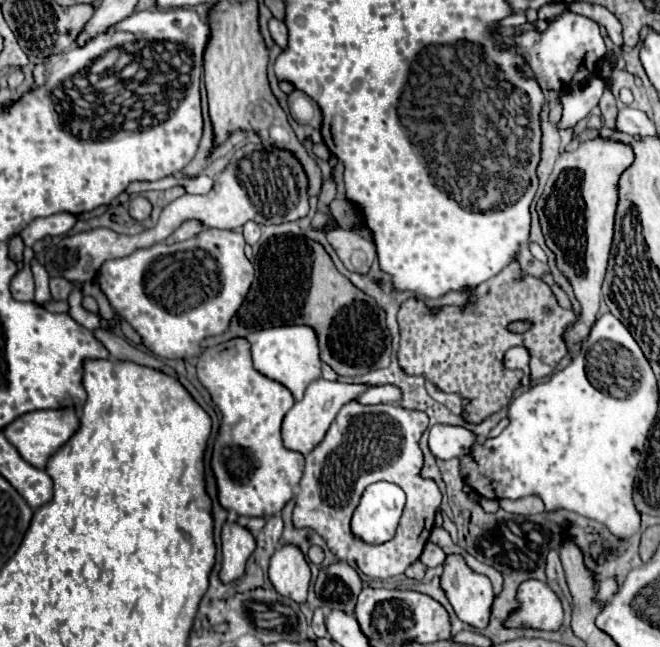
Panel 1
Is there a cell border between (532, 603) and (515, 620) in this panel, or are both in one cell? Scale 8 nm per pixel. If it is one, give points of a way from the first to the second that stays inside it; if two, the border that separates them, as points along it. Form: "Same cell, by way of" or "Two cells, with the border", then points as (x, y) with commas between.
Same cell, by way of (527, 615)

